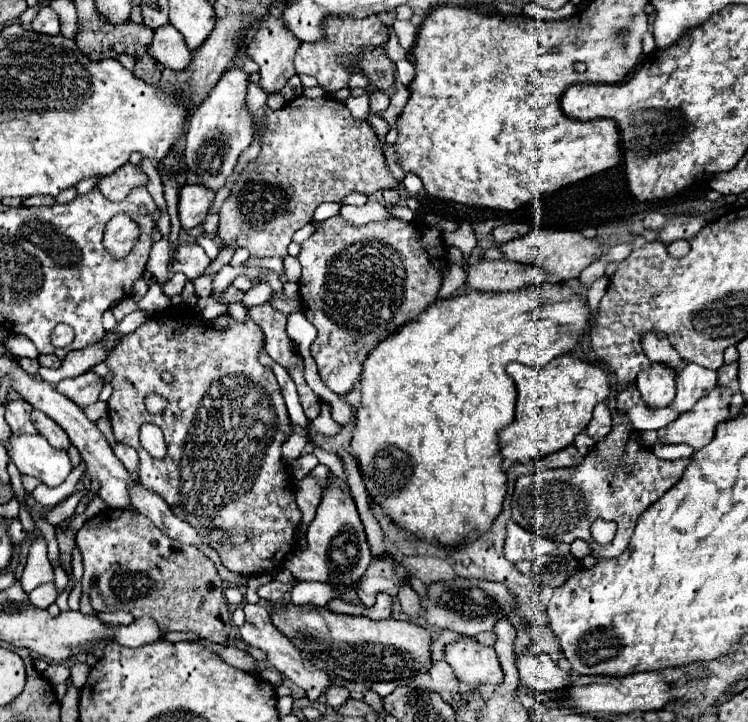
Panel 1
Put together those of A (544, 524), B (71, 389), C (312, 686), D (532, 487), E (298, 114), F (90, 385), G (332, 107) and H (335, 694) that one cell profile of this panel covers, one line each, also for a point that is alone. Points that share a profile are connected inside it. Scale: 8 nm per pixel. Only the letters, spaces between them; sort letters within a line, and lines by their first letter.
A D
B F
C
E G
H

